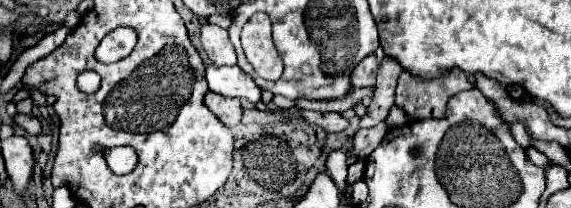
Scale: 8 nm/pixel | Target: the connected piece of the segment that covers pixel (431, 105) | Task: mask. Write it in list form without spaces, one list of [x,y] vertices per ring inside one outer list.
[[[452,68],[448,76],[438,76],[432,80],[402,70],[396,86],[396,104],[402,106],[414,120],[442,118],[450,96],[470,90],[473,86],[468,75],[458,68]]]

